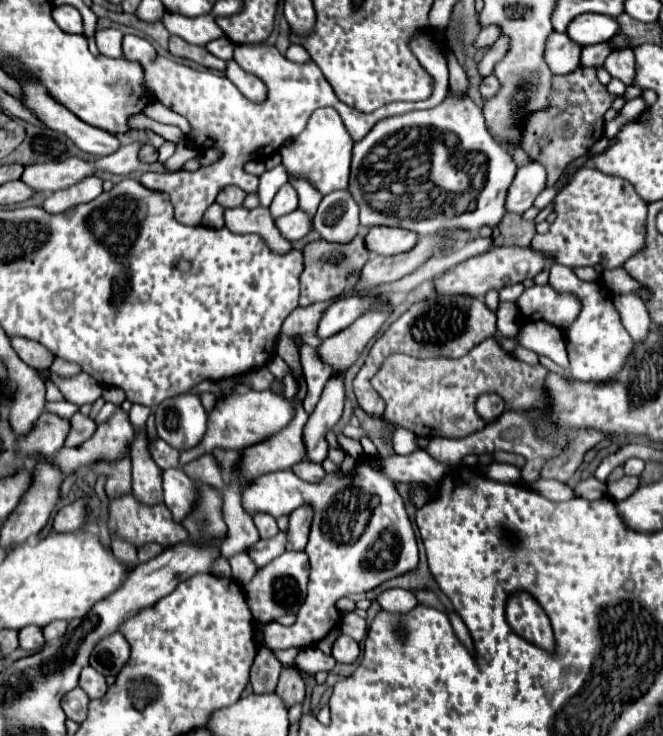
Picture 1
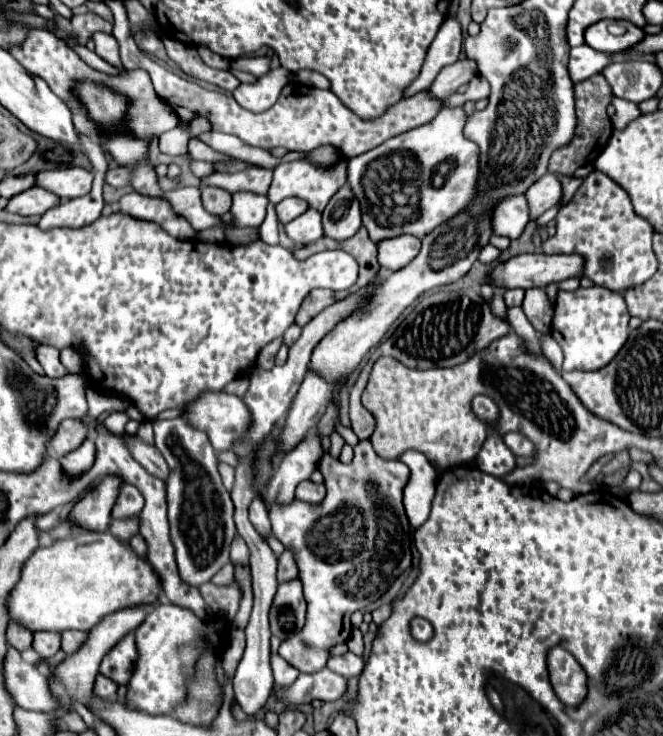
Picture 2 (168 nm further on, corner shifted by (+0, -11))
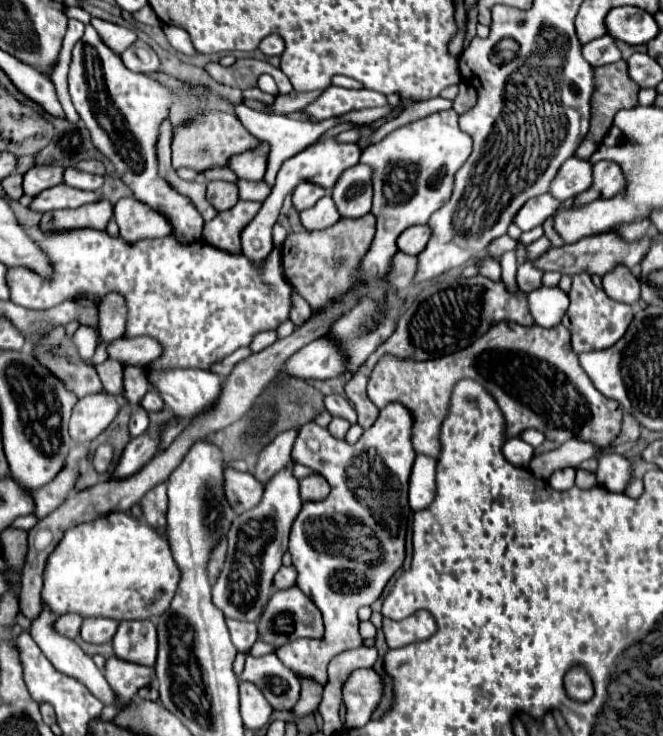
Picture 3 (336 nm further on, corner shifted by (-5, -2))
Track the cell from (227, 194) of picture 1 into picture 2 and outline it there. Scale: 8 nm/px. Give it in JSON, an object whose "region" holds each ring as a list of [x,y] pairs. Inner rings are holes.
{"region":[[[201,187],[201,199],[203,207],[211,215],[223,215],[231,209],[231,193],[217,189],[217,187]]]}

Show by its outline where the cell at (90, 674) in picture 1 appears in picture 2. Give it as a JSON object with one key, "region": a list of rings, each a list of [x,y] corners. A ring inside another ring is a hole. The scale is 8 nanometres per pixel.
{"region":[[[97,675],[97,681],[95,681],[93,691],[99,697],[103,697],[103,699],[117,699],[117,689],[119,689],[119,685],[113,683],[113,679],[109,679],[105,675]]]}

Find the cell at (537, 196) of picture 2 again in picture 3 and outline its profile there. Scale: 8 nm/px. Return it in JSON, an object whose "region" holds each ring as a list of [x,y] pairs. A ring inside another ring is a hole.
{"region":[[[568,158],[558,174],[554,176],[554,180],[550,182],[548,192],[560,200],[566,202],[570,198],[574,198],[578,192],[584,192],[592,182],[592,166],[590,162],[582,162],[578,158]]]}

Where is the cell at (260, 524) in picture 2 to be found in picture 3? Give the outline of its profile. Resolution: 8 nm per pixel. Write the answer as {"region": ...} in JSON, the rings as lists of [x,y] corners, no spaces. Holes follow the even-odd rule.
{"region":[[[226,468],[226,498],[236,514],[248,512],[262,500],[264,486],[250,472],[236,472]]]}

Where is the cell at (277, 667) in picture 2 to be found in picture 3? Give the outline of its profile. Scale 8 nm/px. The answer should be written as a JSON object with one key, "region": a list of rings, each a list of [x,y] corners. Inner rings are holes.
{"region":[[[300,676],[301,692],[300,700],[293,708],[297,717],[304,717],[318,709],[322,699],[323,687],[306,676]]]}

